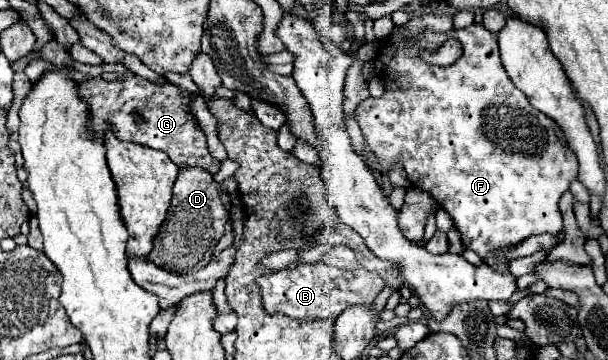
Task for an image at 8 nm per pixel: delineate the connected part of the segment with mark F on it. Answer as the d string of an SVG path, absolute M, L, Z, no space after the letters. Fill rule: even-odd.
M471 24L469 28L463 28L463 30L451 30L451 32L443 32L443 34L435 34L435 32L421 32L417 36L411 36L407 30L403 30L403 26L395 26L393 30L393 36L387 38L387 42L379 44L379 56L373 60L375 64L375 70L377 70L377 78L385 84L385 94L381 98L367 98L365 102L361 102L355 110L355 120L359 122L361 126L361 132L365 136L365 142L367 146L371 148L371 152L375 154L375 158L379 160L379 164L389 170L395 162L399 162L405 172L407 172L407 178L411 180L411 184L415 184L417 188L429 192L437 204L453 218L457 230L463 234L463 244L465 248L477 252L481 256L481 260L489 266L495 266L495 270L503 270L507 272L509 270L509 264L503 262L503 260L497 260L497 258L487 258L487 254L491 254L493 250L501 250L501 248L509 248L509 246L515 246L517 242L533 236L533 234L543 234L543 232L549 232L549 234L559 234L561 228L563 228L563 220L561 220L561 212L559 212L559 198L563 192L569 190L569 184L571 180L577 178L577 158L573 154L573 150L567 146L567 140L565 140L565 134L563 130L559 128L559 124L555 120L551 120L549 116L545 116L543 112L535 110L529 100L523 96L521 90L517 90L513 86L513 82L509 80L503 64L501 64L501 58L499 58L499 46L497 46L497 34L491 34L489 30L485 30L483 24ZM405 32L405 40L399 40L399 34ZM447 40L459 40L461 46L463 46L463 54L461 58L451 64L451 66L431 66L427 62L423 62L419 58L419 50L429 50L429 52L435 52L443 42Z

